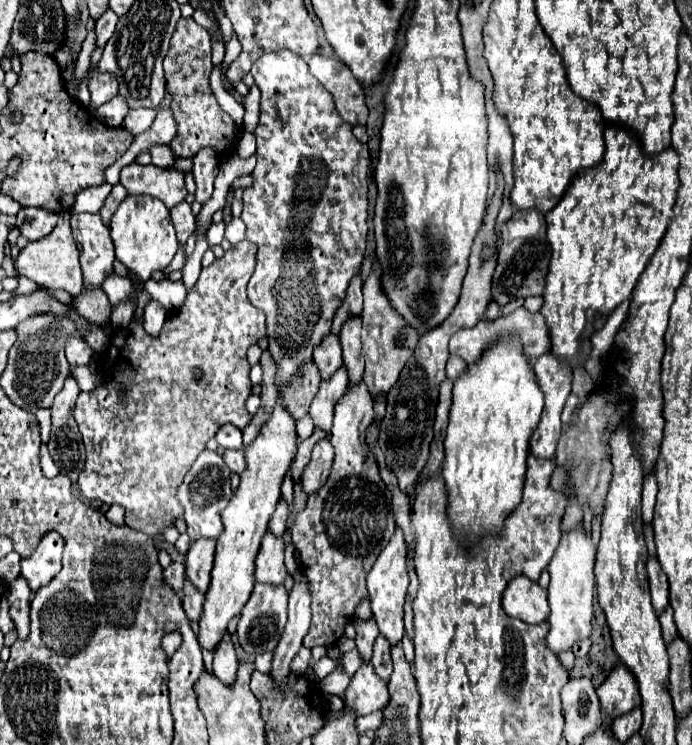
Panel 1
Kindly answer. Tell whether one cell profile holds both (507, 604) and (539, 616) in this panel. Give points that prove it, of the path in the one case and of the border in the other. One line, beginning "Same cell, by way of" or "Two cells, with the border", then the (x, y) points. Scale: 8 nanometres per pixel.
Same cell, by way of (523, 606)

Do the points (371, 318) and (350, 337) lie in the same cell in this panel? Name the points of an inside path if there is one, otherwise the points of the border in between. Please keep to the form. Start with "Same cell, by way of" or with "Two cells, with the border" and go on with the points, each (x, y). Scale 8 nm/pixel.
Two cells, with the border (361, 317), (361, 353), (365, 362), (363, 381)

